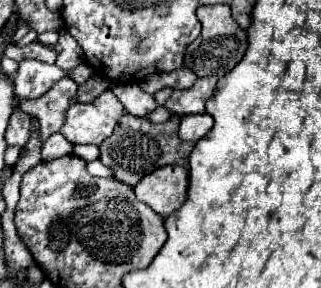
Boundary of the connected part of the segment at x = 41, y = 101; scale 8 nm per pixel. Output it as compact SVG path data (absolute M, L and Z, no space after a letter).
M60 79L46 95L38 99L24 99L20 103L20 109L24 113L34 113L40 123L40 141L44 143L52 133L60 131L64 123L66 107L74 105L76 101L76 83L70 83L70 79Z

